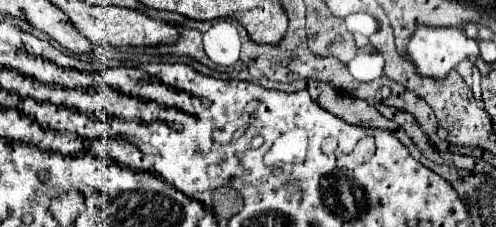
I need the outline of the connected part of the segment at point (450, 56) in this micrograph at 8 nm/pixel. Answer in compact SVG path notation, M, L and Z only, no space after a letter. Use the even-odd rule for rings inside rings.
M418 26L414 36L410 38L406 54L408 54L412 66L416 68L416 72L420 76L442 80L464 58L478 58L480 56L480 48L478 48L478 42L466 38L462 28L428 28L428 26Z

